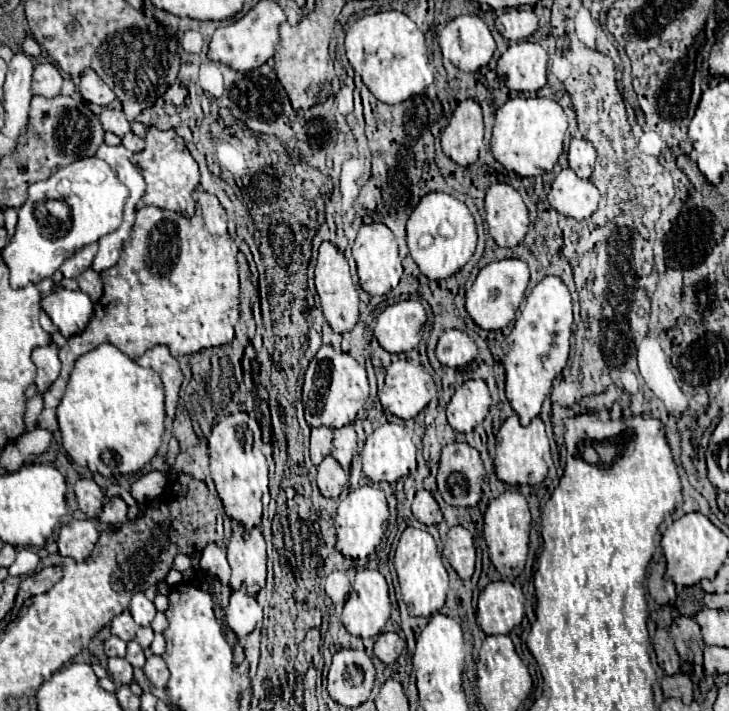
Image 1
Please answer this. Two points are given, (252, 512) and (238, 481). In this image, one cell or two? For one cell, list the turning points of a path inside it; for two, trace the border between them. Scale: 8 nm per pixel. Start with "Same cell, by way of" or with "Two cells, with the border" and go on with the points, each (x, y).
Same cell, by way of (239, 497)

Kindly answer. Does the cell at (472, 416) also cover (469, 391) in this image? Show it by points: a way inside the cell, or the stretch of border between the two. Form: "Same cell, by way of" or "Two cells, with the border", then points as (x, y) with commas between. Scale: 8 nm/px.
Same cell, by way of (470, 404)

